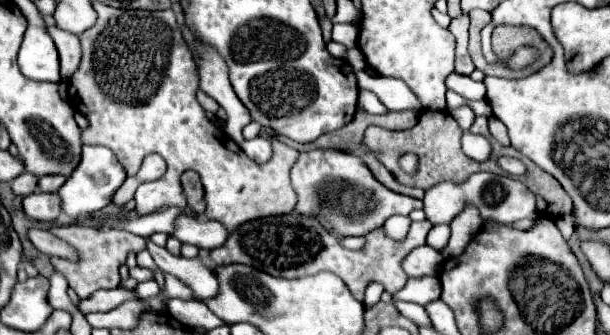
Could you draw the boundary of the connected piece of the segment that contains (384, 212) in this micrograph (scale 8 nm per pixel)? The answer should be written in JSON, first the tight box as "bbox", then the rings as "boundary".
{"bbox":[291,148,423,236],"boundary":[[[333,148],[301,152],[291,168],[291,182],[299,196],[295,212],[319,218],[321,226],[335,236],[365,236],[367,232],[383,226],[393,214],[407,216],[409,212],[423,208],[421,200],[397,194],[377,182],[359,156]]]}

